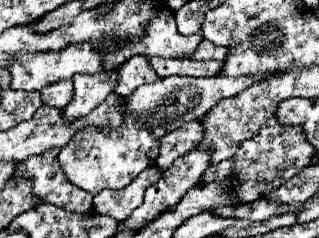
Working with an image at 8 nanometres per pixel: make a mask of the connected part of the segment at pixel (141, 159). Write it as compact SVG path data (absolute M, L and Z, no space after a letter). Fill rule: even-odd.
M214 75L214 77L166 77L166 79L158 79L150 85L140 85L140 89L136 89L130 97L124 97L124 123L120 125L120 129L98 129L98 127L84 127L80 133L76 133L76 137L72 139L78 139L78 141L70 141L68 145L64 145L60 149L60 155L58 155L58 161L64 169L64 173L68 175L68 179L78 185L80 189L96 195L100 193L102 189L122 189L126 185L132 183L134 177L138 177L148 165L152 165L156 161L156 157L160 155L160 139L174 131L174 129L180 129L184 123L188 121L194 121L194 119L202 119L208 109L212 109L220 99L224 97L234 97L236 93L244 91L248 85L252 85L254 81L258 79L264 79L266 75L256 75L256 77L220 77L220 75Z

